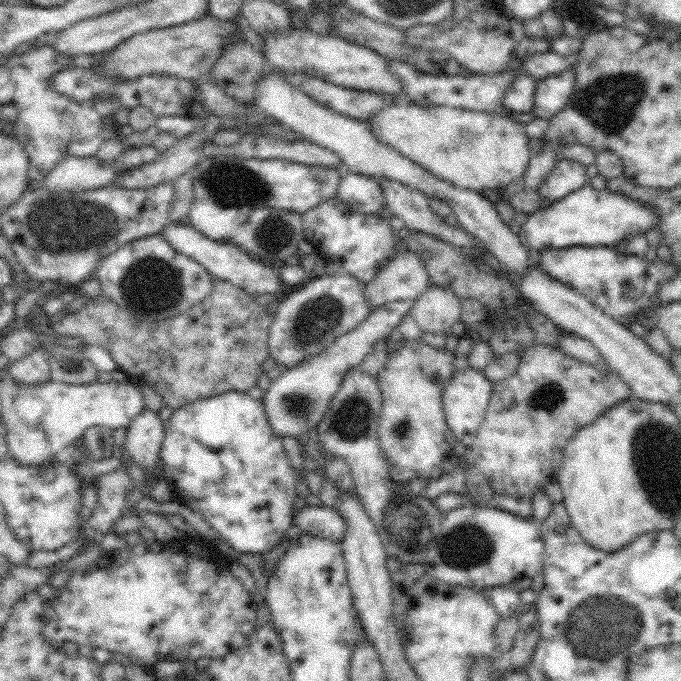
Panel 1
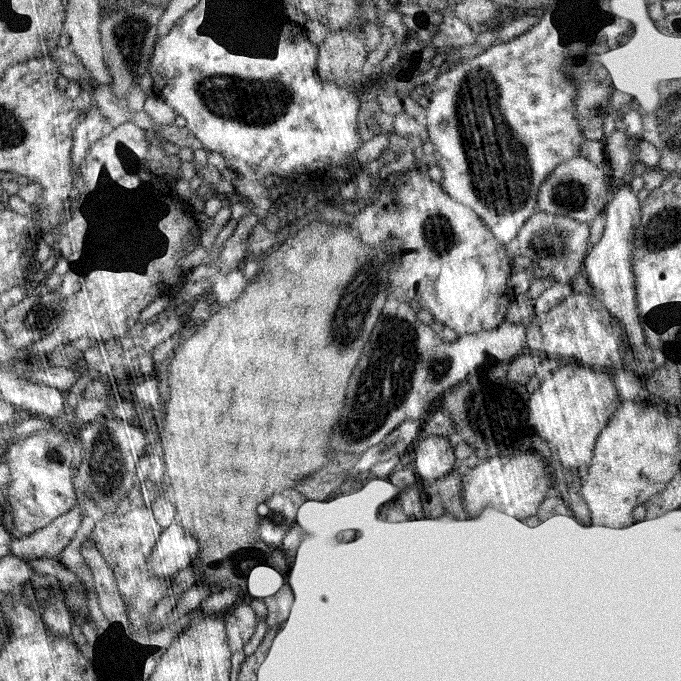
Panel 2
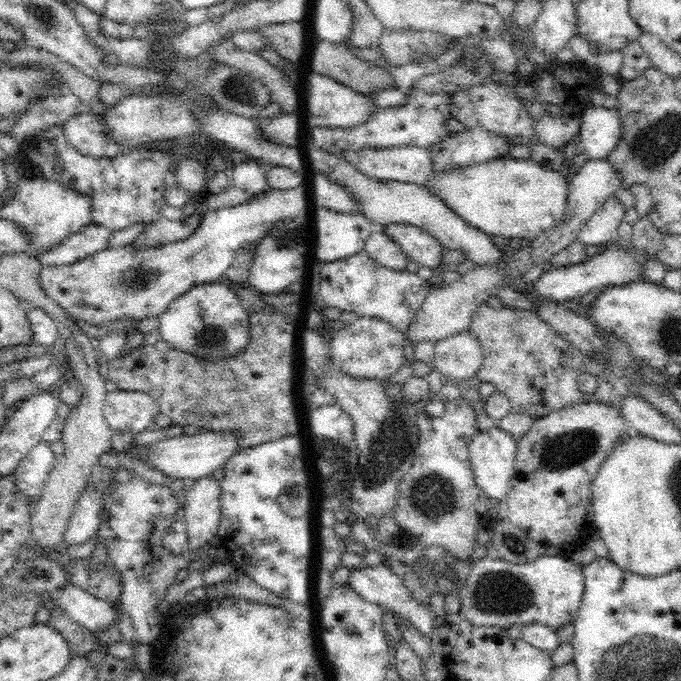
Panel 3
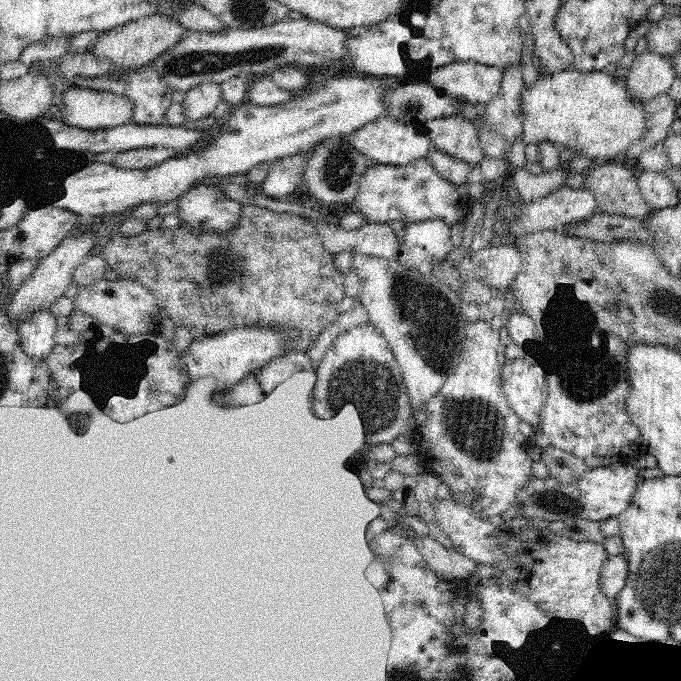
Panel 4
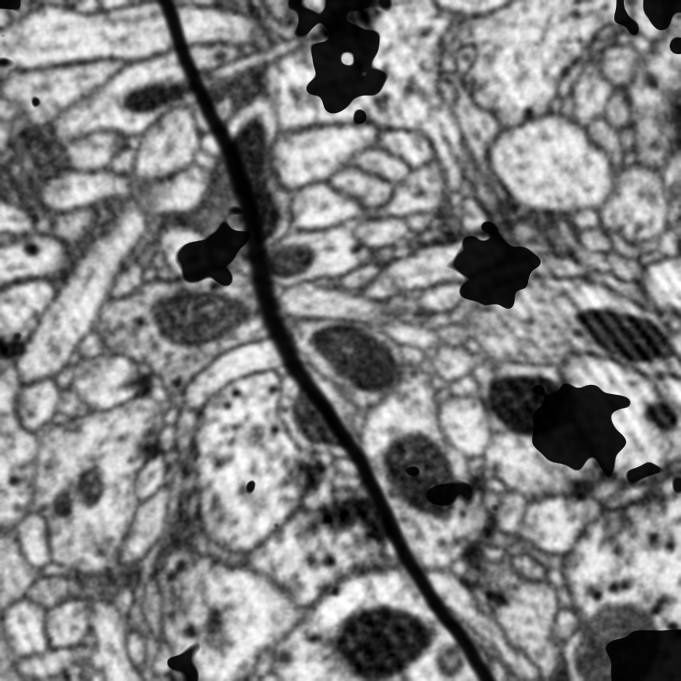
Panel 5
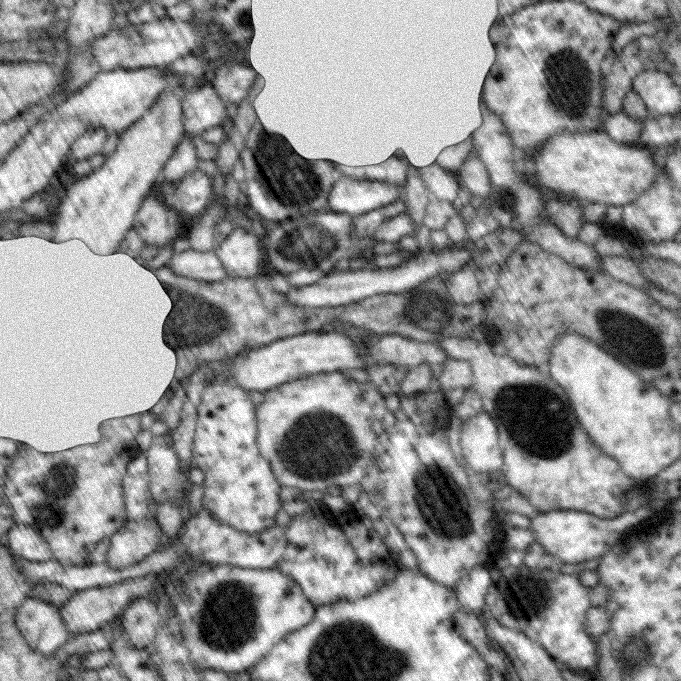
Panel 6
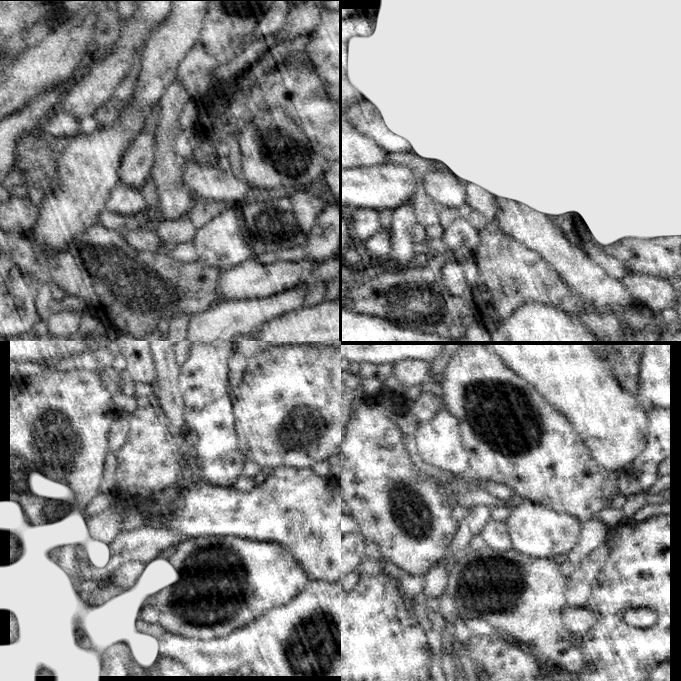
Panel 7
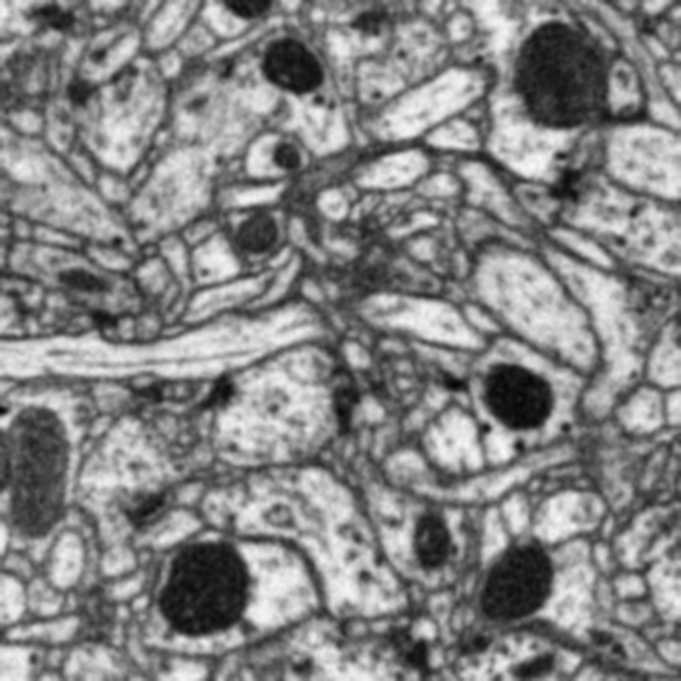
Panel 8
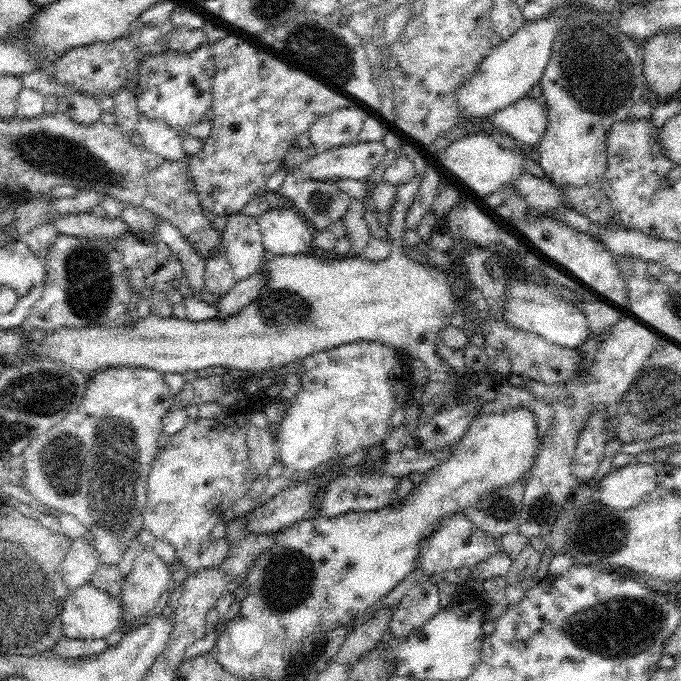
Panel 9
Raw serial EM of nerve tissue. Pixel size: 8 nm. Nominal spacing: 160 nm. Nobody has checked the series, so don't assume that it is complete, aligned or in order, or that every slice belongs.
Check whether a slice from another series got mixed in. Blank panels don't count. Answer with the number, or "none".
2

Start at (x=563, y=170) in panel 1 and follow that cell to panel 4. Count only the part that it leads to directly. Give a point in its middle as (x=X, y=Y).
(x=662, y=110)

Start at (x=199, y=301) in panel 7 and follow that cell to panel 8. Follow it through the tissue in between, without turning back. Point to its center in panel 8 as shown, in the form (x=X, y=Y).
(x=113, y=294)

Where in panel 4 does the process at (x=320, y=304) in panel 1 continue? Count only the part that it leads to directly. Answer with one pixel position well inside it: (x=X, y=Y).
(x=426, y=244)

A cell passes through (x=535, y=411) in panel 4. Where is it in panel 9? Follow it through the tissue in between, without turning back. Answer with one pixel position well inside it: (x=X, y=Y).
(x=322, y=574)

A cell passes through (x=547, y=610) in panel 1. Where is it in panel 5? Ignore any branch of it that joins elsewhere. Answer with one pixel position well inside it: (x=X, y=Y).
(x=655, y=592)

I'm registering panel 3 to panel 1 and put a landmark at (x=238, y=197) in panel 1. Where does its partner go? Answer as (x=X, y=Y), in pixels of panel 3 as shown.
(x=297, y=246)

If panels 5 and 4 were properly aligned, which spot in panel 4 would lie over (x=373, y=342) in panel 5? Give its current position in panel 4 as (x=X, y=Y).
(x=441, y=305)

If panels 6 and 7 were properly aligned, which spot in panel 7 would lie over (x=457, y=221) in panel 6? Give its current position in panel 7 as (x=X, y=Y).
(x=444, y=214)

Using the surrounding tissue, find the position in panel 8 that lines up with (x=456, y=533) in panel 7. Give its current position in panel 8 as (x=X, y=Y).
(x=474, y=540)

